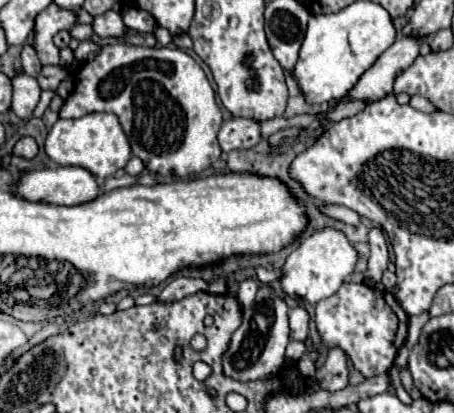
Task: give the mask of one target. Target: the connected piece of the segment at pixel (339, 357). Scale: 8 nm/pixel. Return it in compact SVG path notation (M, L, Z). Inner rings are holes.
M330 348L326 356L326 364L322 364L316 372L318 384L324 390L336 392L348 386L348 362L342 348Z

